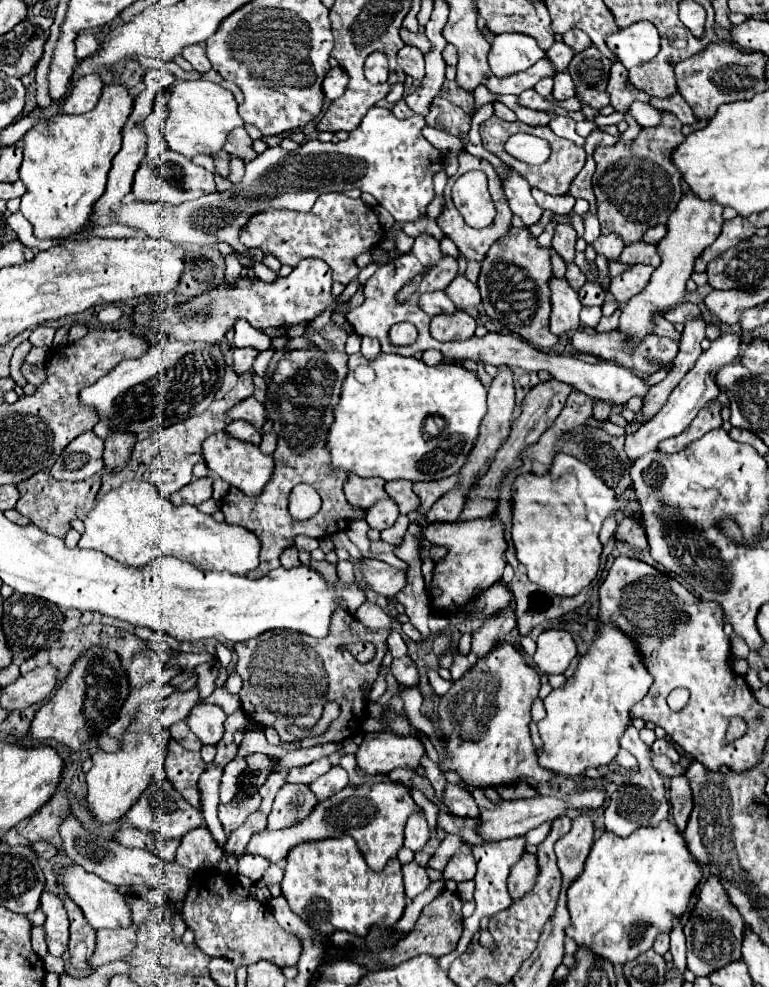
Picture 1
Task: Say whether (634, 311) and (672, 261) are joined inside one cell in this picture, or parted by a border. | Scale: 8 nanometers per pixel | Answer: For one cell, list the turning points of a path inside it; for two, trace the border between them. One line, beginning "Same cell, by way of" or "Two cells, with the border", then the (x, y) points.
Same cell, by way of (654, 291)

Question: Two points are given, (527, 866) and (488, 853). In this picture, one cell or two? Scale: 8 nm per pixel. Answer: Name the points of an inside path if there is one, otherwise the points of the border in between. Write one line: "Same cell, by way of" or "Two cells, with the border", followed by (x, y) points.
Two cells, with the border (514, 901), (508, 891), (508, 879), (515, 864), (526, 853)

